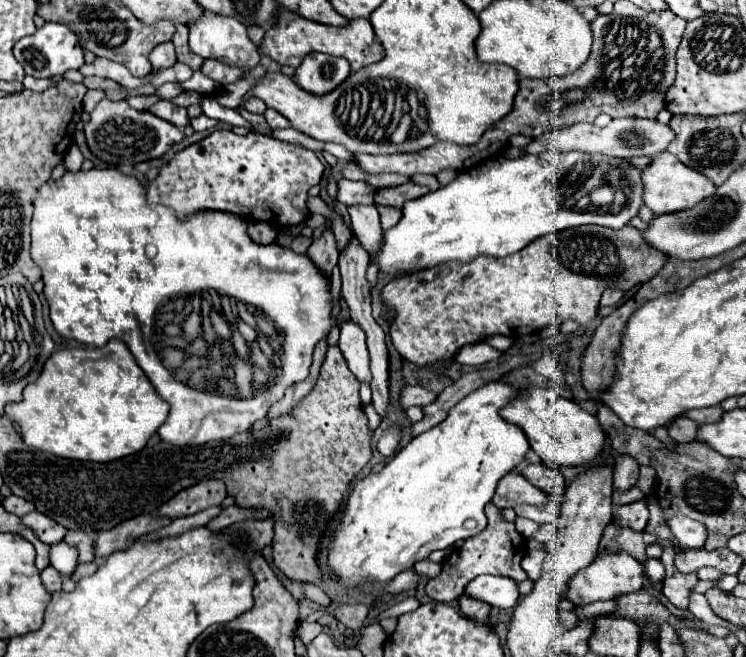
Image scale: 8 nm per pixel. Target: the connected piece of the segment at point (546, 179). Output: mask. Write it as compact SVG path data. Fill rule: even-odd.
M543 151L541 155L523 155L519 159L487 161L457 175L457 179L447 187L407 201L401 221L385 231L383 249L375 255L375 261L385 273L407 275L449 261L469 263L477 255L505 257L521 251L525 245L543 235L579 225L601 225L617 231L625 227L643 205L641 171L635 167L629 169L623 163L627 161L607 155L589 155L583 151ZM585 161L607 165L617 163L617 167L627 171L627 203L619 213L599 215L567 209L567 203L561 199L561 181L575 167L575 163Z

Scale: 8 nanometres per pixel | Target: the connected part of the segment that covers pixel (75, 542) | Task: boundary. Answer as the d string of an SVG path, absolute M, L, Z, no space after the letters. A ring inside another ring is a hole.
M69 531L67 535L65 535L65 541L69 543L69 545L73 545L73 547L77 547L79 549L79 553L81 553L81 563L91 563L91 561L95 561L95 551L93 551L93 539L87 535L87 533L83 533L83 531Z

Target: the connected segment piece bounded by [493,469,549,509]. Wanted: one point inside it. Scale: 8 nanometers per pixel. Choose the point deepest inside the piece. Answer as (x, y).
(512, 490)

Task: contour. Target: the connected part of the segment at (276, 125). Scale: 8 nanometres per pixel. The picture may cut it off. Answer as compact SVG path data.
M267 109L267 111L265 111L265 119L267 119L267 123L269 123L271 129L285 129L285 127L291 127L291 123L289 123L281 113L277 113L275 109Z

